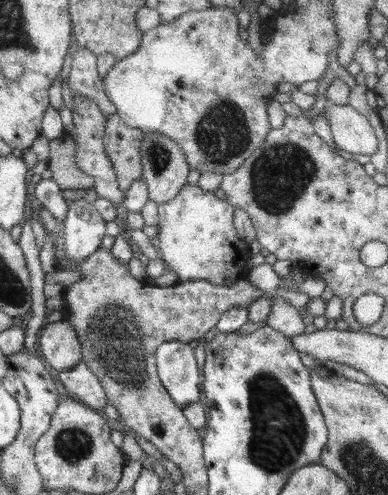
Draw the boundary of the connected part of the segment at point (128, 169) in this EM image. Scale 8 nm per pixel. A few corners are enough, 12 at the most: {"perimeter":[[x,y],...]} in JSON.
{"perimeter":[[107,118],[104,145],[126,190],[143,176],[144,132]]}

